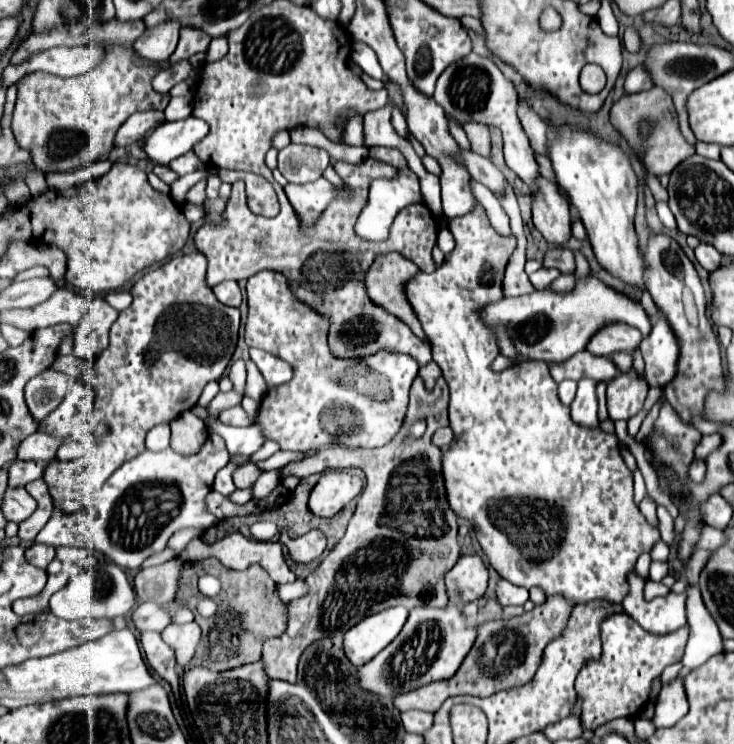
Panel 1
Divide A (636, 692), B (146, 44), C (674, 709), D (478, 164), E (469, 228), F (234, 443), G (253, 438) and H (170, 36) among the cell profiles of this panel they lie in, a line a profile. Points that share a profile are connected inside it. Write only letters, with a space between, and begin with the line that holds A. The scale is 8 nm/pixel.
A
B H
C
D
E
F G

